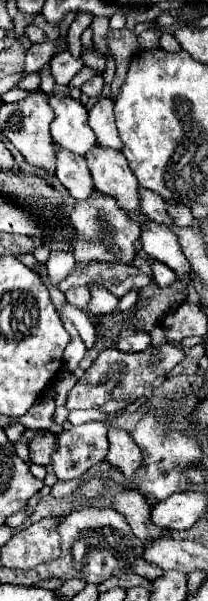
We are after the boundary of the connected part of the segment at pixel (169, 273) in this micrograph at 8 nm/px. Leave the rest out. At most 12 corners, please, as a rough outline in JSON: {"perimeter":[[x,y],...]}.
{"perimeter":[[162,262],[152,264],[158,286],[170,286],[178,276]]}

